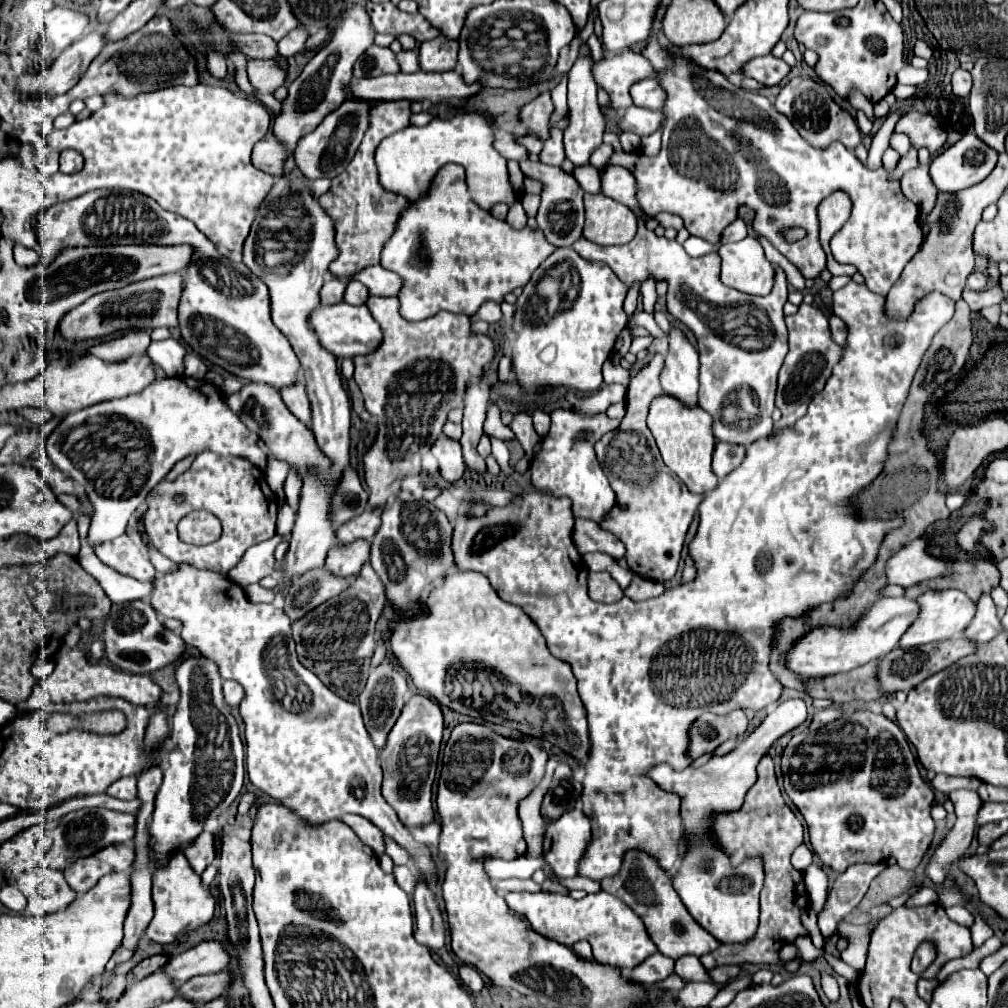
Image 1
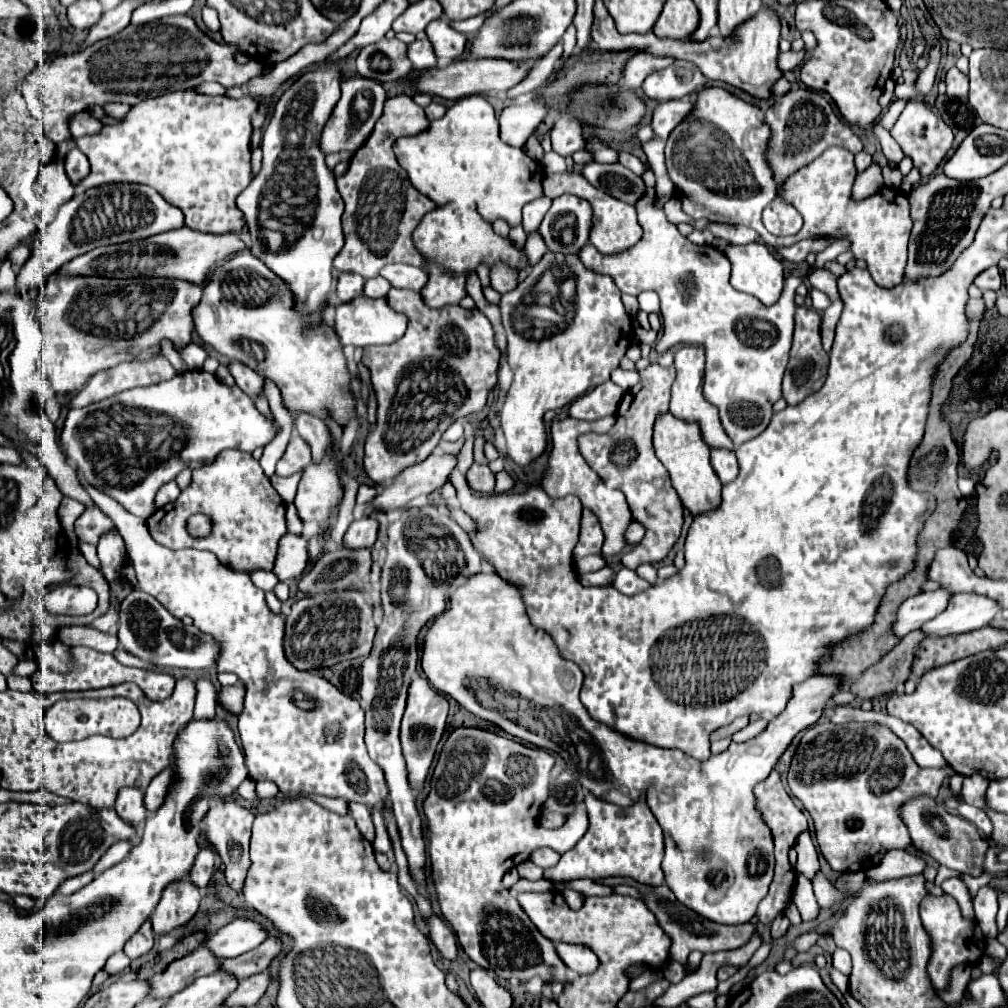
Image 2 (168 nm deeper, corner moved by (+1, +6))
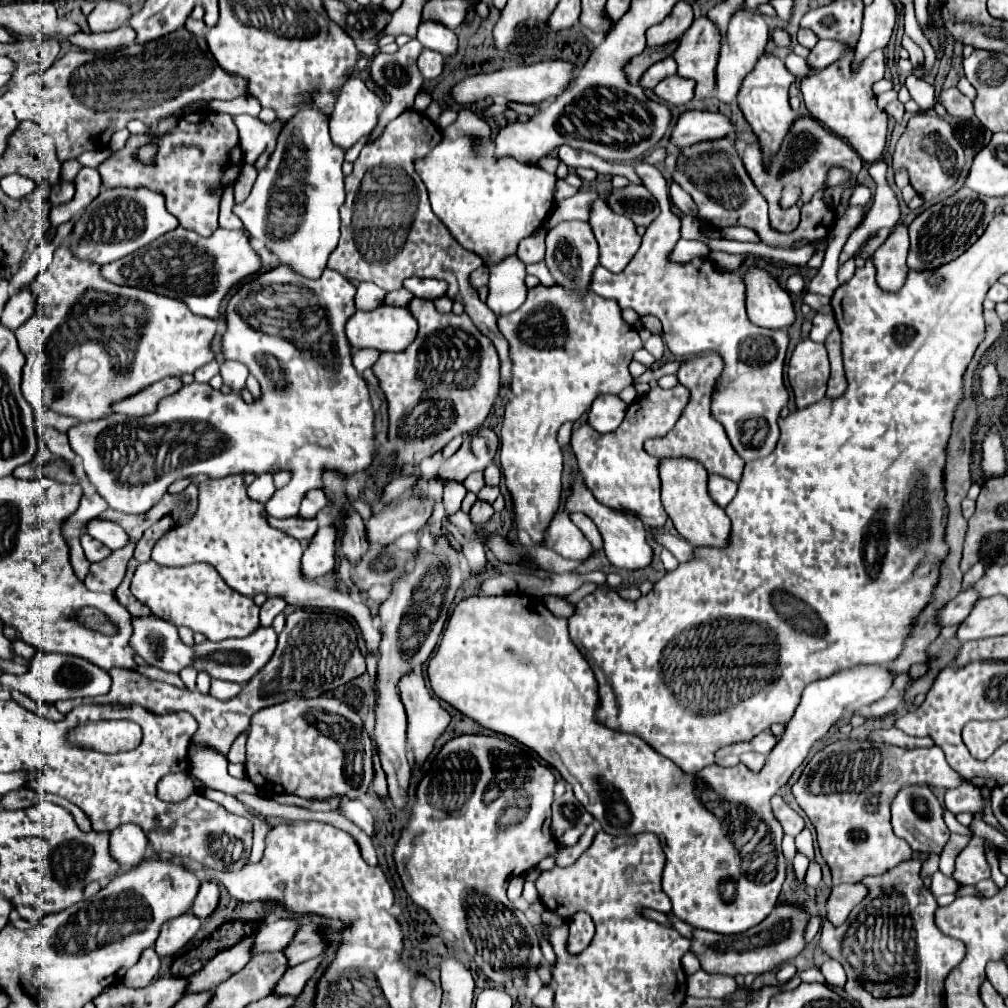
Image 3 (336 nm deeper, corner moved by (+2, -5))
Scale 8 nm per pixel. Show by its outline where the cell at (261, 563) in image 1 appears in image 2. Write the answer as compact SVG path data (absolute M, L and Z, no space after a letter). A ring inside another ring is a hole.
M254 571L254 573L250 573L250 577L252 577L252 583L256 587L260 587L262 591L272 591L274 585L278 583L278 579L274 579L272 571Z

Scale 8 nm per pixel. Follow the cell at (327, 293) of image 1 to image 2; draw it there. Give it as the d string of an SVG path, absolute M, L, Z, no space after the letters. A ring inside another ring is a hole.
M342 273L336 283L336 297L340 301L350 301L354 297L360 297L364 291L364 283L366 283L366 279L362 275Z

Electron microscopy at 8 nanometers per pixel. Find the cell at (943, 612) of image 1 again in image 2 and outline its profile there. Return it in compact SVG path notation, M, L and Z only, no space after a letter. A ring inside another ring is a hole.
M956 593L950 599L950 607L926 623L922 631L926 635L960 635L966 631L982 629L992 619L998 617L1002 607L986 597L986 595L974 595L974 593Z

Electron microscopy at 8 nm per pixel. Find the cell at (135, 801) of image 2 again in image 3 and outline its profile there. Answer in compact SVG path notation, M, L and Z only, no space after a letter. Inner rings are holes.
M121 824L111 832L111 854L117 858L121 866L133 866L139 864L141 858L145 856L147 848L147 836L137 824Z

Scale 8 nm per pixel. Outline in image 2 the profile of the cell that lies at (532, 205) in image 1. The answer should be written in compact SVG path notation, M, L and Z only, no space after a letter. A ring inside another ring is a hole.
M542 197L542 199L536 199L534 203L528 203L528 205L524 207L522 227L524 227L526 235L532 235L532 233L538 231L538 227L540 227L540 223L542 223L546 211L550 209L550 205L552 205L552 199Z

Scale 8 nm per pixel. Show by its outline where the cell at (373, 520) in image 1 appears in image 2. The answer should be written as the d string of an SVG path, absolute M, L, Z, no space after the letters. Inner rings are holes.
M432 453L422 463L406 467L390 485L386 485L380 495L368 505L366 515L374 511L390 511L394 507L406 507L418 495L430 495L438 491L458 465L458 455L436 455Z

